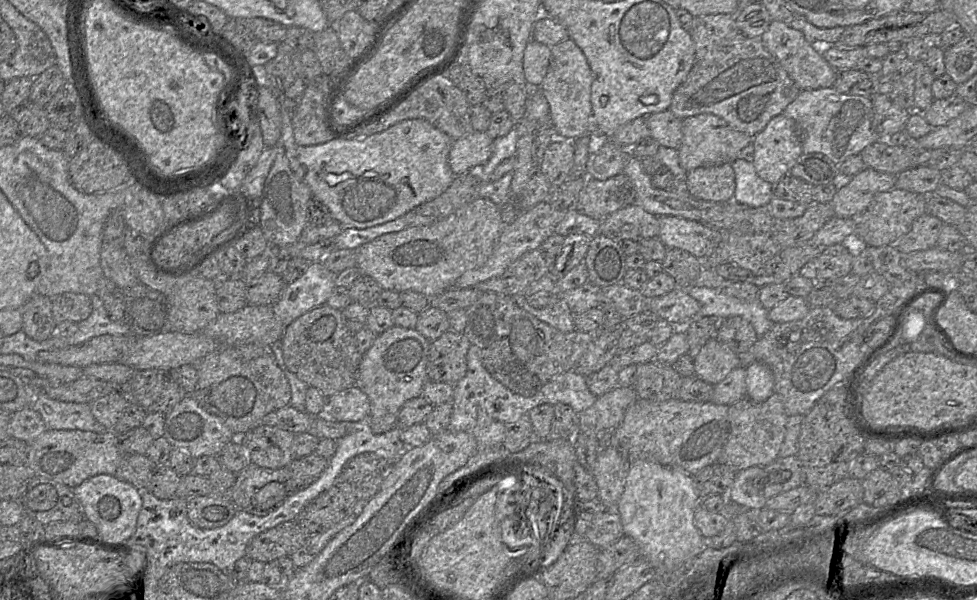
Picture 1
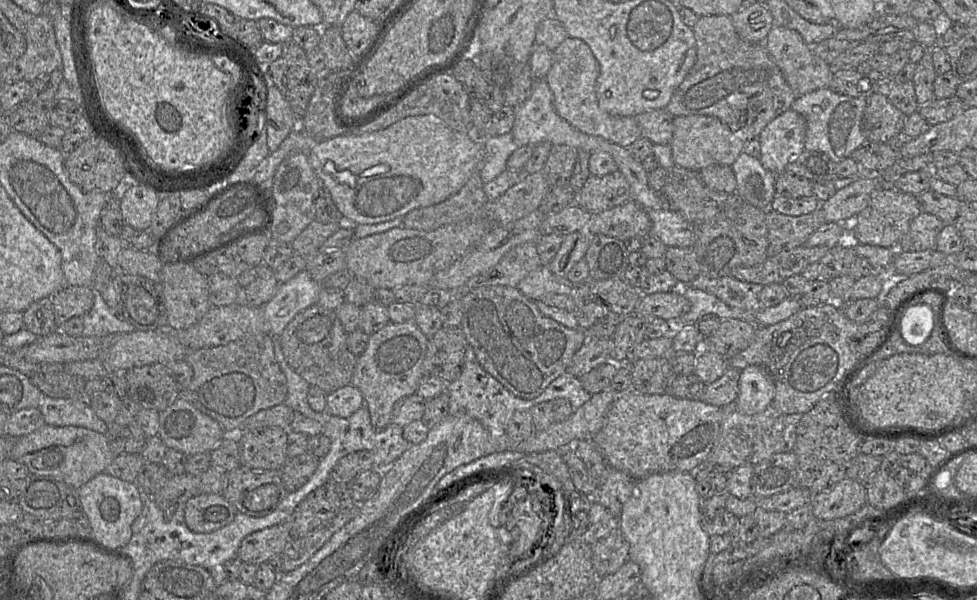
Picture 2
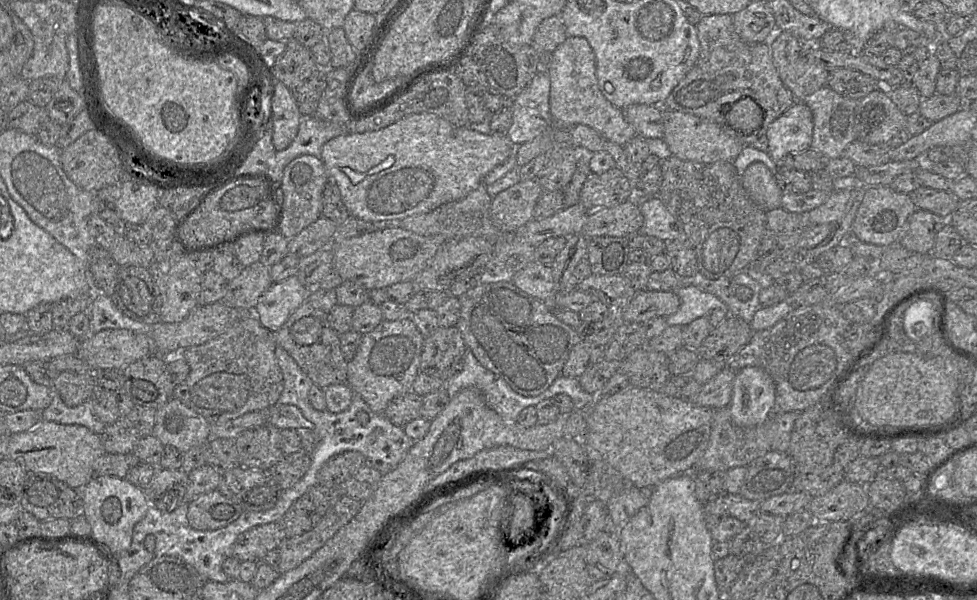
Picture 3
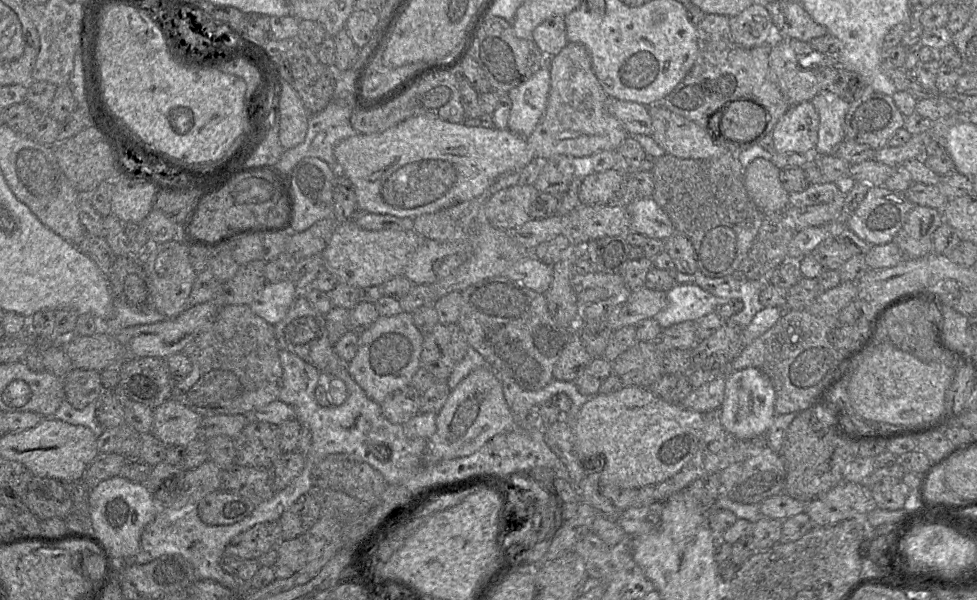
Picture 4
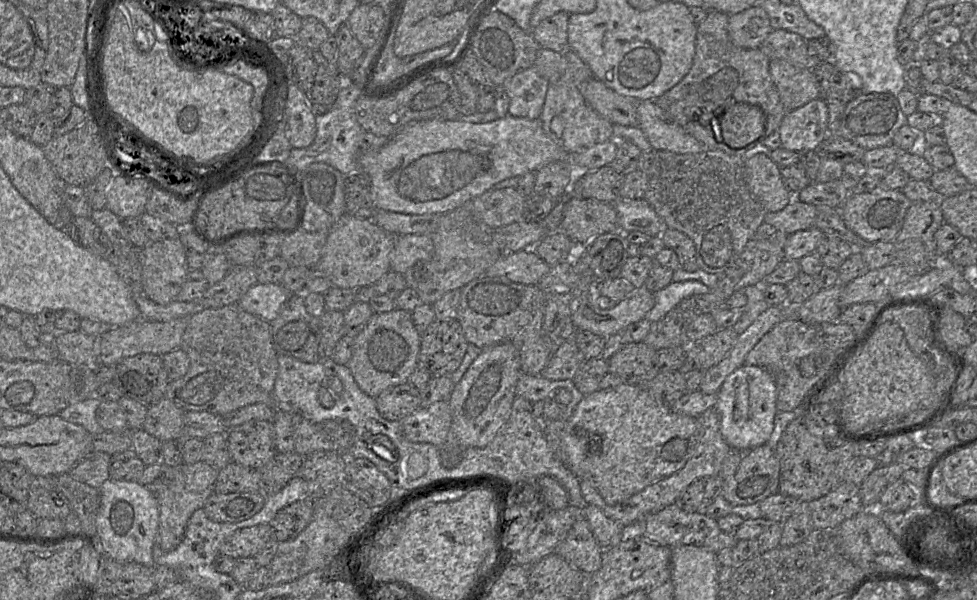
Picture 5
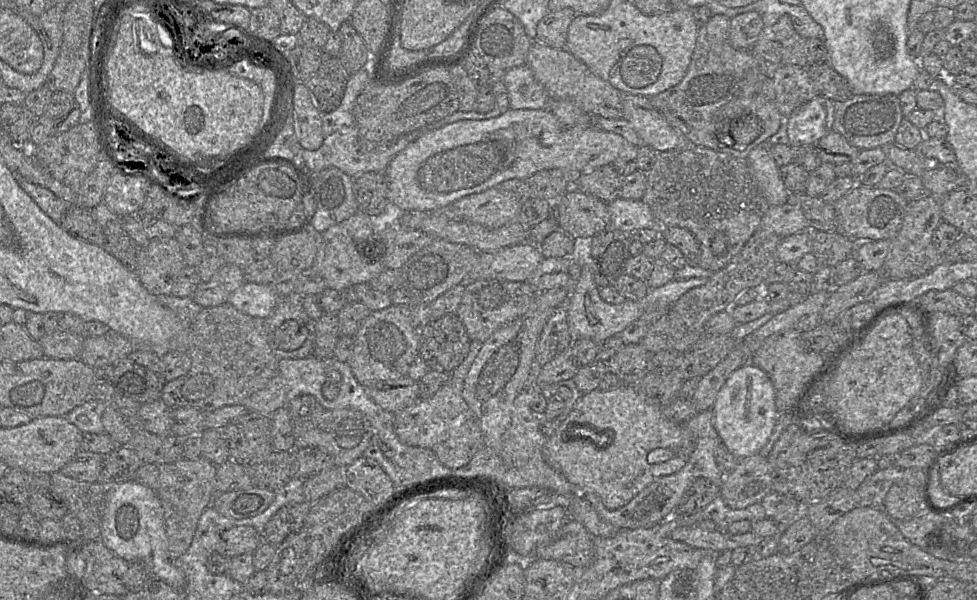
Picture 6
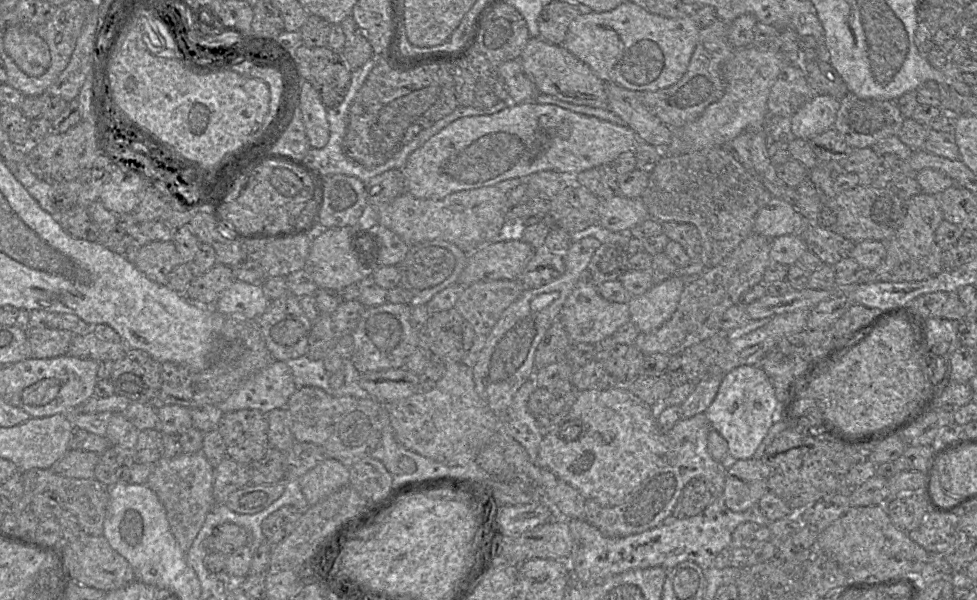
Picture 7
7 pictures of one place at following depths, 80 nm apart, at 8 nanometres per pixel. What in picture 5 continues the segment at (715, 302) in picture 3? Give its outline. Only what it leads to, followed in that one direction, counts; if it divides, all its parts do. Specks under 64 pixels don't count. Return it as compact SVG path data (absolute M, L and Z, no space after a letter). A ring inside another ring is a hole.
M696 280L672 281L668 286L654 293L655 304L647 313L646 319L650 322L657 322L683 299L709 291L708 286Z

